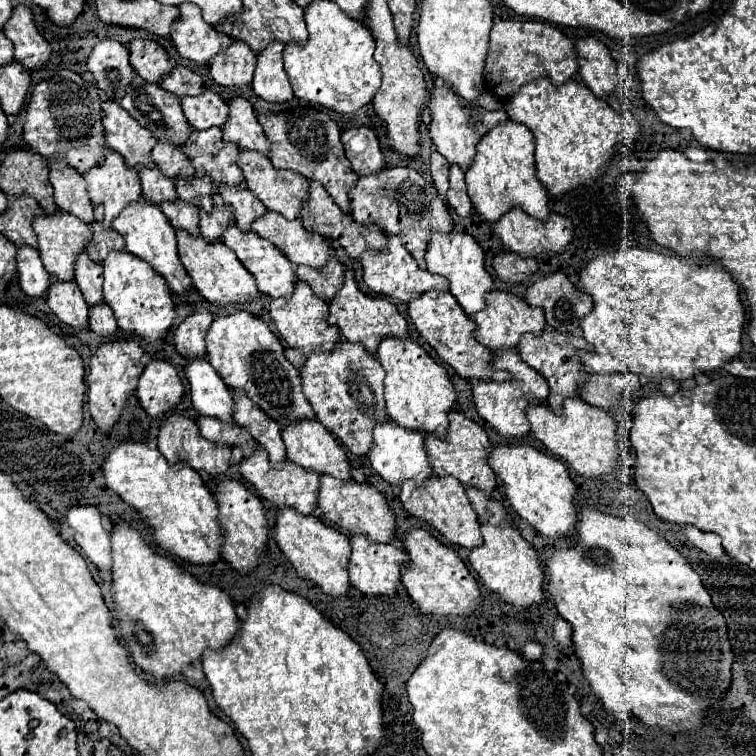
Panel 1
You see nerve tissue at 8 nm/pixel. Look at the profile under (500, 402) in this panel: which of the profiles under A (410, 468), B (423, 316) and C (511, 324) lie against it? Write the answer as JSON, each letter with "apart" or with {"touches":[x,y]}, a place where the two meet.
{"A":"apart","B":{"touches":[494,369]},"C":{"touches":[503,349]}}

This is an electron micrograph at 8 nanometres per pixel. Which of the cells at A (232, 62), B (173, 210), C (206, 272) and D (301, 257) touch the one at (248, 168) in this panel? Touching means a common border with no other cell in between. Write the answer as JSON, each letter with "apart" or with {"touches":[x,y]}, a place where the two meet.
{"A":"apart","B":"apart","C":"apart","D":{"touches":[282,215]}}

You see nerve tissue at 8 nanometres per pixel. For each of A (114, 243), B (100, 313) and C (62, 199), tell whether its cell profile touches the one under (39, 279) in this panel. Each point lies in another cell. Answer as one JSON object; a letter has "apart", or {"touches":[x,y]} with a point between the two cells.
{"A":"apart","B":"apart","C":"apart"}

